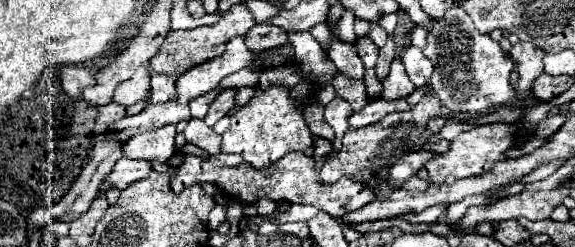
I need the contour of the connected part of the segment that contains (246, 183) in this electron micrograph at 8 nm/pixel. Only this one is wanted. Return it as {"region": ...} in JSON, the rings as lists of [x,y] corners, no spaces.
{"region":[[[289,153],[281,157],[281,161],[269,165],[269,169],[253,169],[249,163],[239,163],[235,167],[217,167],[197,155],[185,155],[183,163],[179,165],[169,183],[173,193],[181,193],[189,185],[213,183],[219,187],[221,193],[237,199],[243,205],[253,205],[263,197],[275,203],[305,203],[329,213],[335,219],[341,219],[345,213],[357,211],[363,205],[375,201],[373,189],[369,189],[369,185],[359,185],[359,181],[349,181],[349,177],[339,177],[331,185],[319,181],[315,171],[315,159],[305,153]]]}

